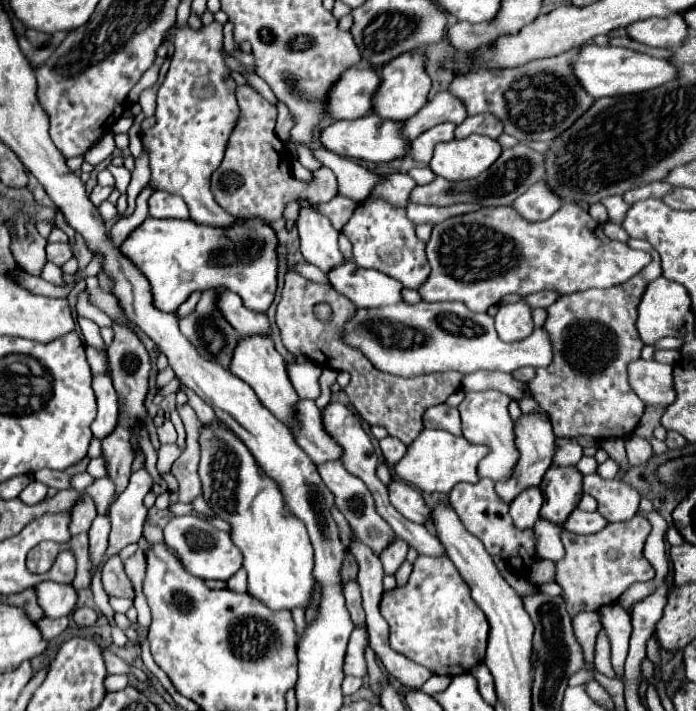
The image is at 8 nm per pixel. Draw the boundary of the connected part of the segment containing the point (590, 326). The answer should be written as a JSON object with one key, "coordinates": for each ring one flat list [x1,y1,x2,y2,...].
{"coordinates":[[630,239,628,245,632,249,648,251,652,255,652,261,640,273,636,273,626,283,610,289,586,289,572,295,560,295,558,301,552,307,548,307,548,319,542,329,550,337,554,359,548,367,536,369,536,375,528,383,528,389,534,401,548,413,554,435,560,439,576,435,592,435,598,441,608,437,628,437,636,429,636,423,644,413,642,399,634,393,634,389,628,383,626,367,630,361,636,361,640,357,640,349,644,347,636,331,636,307,640,303,646,285,658,279,662,275,662,269,660,269,660,255,652,249,652,245,648,245,642,239]]}

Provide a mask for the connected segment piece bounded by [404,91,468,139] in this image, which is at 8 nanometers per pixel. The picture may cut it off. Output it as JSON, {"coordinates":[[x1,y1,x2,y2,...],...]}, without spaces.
{"coordinates":[[442,91,434,99,430,99,412,119,406,121,404,135,408,135,408,139,416,139,424,131,444,121,452,121,460,125,466,119,466,115,468,115,466,105,450,91]]}

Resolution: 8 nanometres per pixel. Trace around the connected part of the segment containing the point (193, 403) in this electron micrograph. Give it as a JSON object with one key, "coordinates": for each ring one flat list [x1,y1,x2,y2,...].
{"coordinates":[[181,385,181,389,187,395,188,403,196,412,200,422,204,425,212,423,216,417,212,407,207,403,204,403,200,397,184,385]]}

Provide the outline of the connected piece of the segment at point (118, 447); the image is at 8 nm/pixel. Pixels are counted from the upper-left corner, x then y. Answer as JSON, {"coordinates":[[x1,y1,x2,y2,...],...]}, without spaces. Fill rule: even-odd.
{"coordinates":[[116,425,116,429,102,439,104,457,108,459,110,479,116,483,118,493,122,493,132,475,132,463,136,459,136,449,130,443,130,431,124,425]]}

